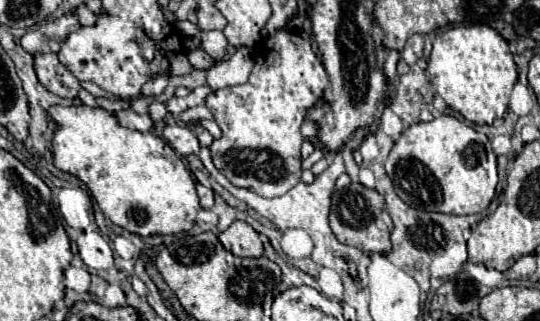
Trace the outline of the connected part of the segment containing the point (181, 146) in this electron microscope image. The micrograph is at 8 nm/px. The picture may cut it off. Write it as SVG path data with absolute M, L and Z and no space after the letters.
M166 125L164 127L164 139L180 153L180 155L198 155L200 153L200 143L196 135L192 133L190 127L180 127L180 125Z

